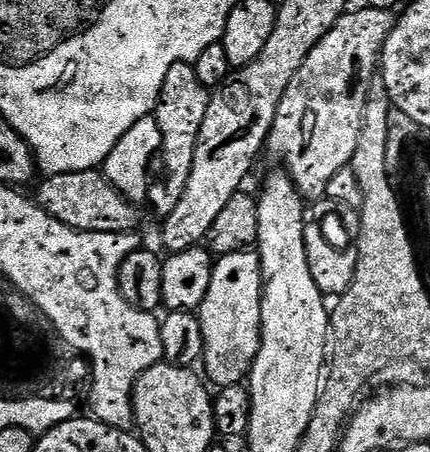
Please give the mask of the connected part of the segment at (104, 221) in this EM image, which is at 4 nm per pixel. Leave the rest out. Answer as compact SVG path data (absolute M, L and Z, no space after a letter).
M101 170L47 175L41 181L42 184L37 184L38 207L72 229L88 233L124 233L137 228L139 208L120 197L120 193L116 193L116 189L112 189L112 185L103 177Z

